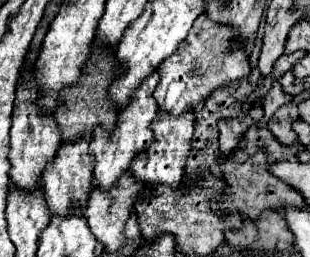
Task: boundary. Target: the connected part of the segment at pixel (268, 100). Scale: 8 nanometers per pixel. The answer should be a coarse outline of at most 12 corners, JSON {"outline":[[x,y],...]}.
{"outline":[[274,81],[264,97],[264,119],[292,97]]}

